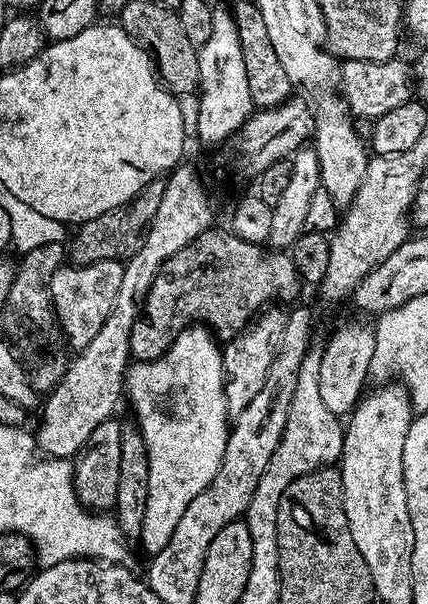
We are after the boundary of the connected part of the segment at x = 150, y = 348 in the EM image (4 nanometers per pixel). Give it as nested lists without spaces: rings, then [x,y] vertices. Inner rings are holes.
[[[212,226],[157,270],[147,299],[142,301],[141,315],[133,322],[129,350],[135,360],[156,360],[169,350],[177,334],[200,322],[217,330],[220,341],[232,340],[264,308],[293,299],[299,288],[299,275],[286,251],[250,244],[230,230],[222,232]]]

